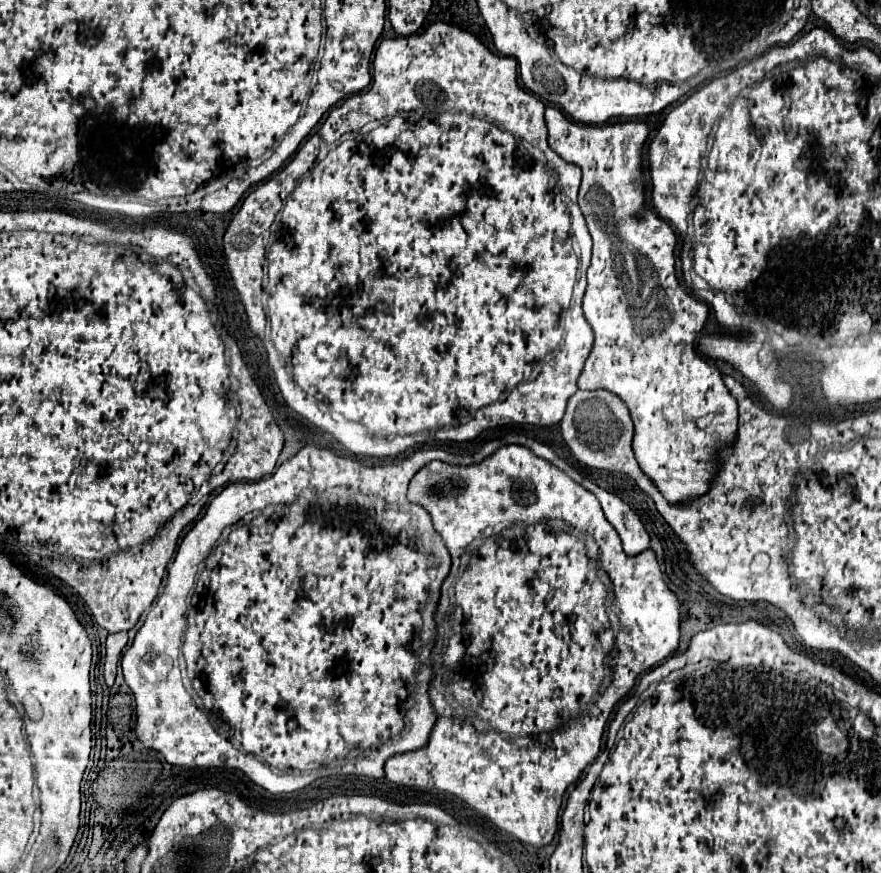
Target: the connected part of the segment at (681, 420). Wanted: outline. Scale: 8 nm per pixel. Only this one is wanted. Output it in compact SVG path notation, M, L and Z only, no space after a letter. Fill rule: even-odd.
M547 106L546 128L550 148L558 152L566 162L574 162L582 168L582 186L578 192L578 204L582 208L582 214L586 218L594 242L592 264L588 268L590 286L586 288L584 296L584 316L592 324L592 328L596 328L596 338L592 352L586 358L584 370L578 378L578 388L580 390L604 388L618 394L628 404L634 420L632 448L642 472L650 480L654 480L654 484L660 488L660 492L668 502L688 502L708 490L708 482L718 470L716 446L730 444L734 440L738 424L738 404L724 386L718 368L706 364L694 350L696 336L700 334L708 318L708 306L690 296L676 278L674 270L676 234L658 214L644 208L644 178L640 174L642 166L640 148L648 136L648 126L642 122L616 122L602 126L578 124L572 122L562 110Z

